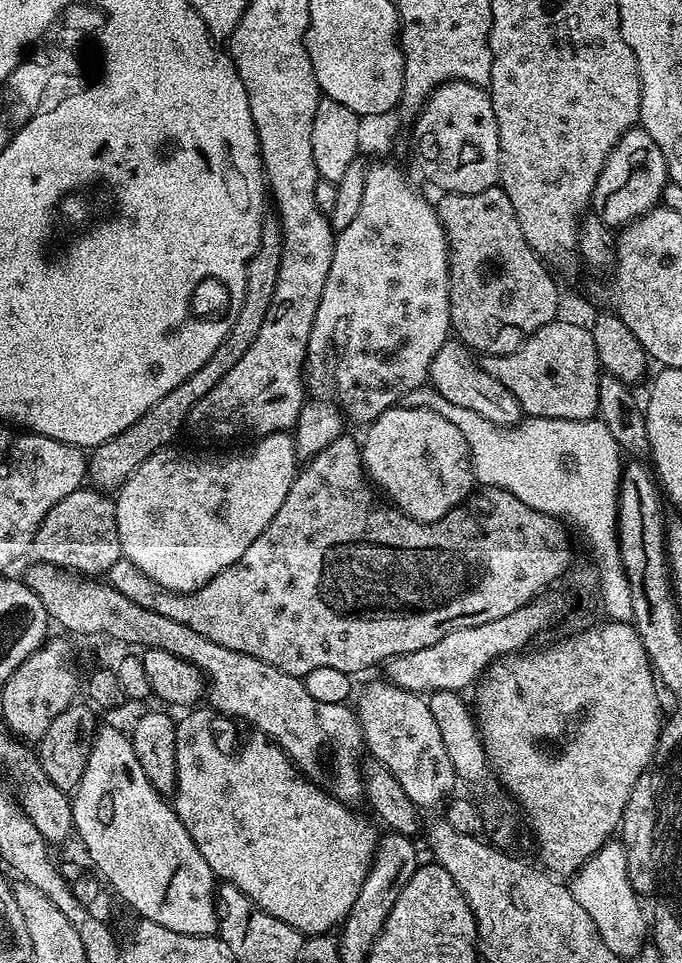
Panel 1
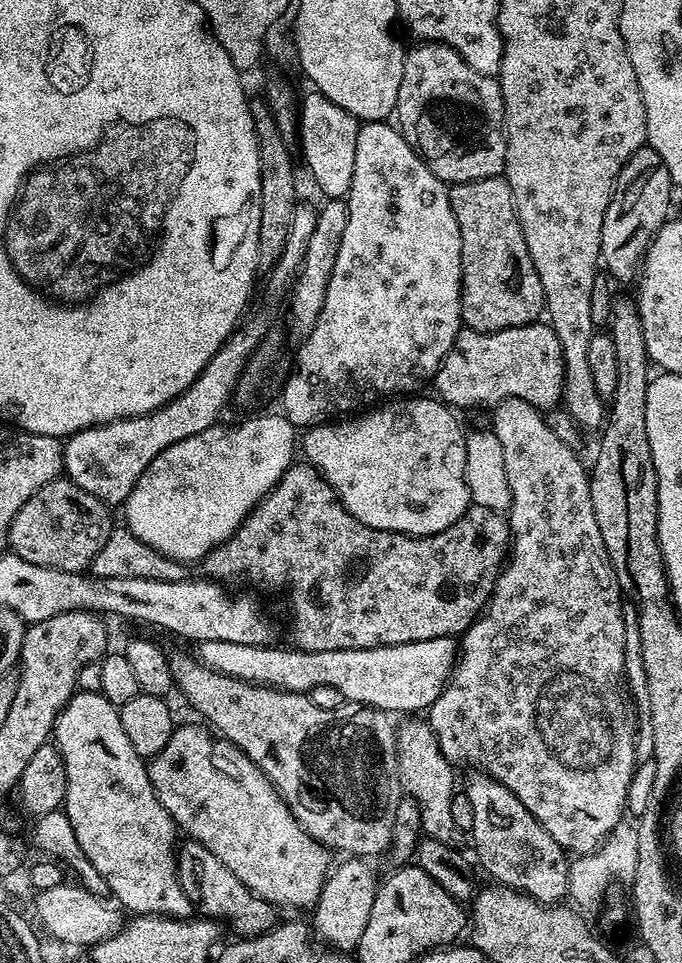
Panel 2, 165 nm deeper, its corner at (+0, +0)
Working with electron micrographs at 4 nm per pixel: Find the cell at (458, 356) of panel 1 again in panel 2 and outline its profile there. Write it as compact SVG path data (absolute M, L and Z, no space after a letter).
M506 398L500 404L495 405L491 412L492 424L490 424L490 431L498 438L498 442L502 446L502 462L506 470L506 482L512 499L512 503L506 509L506 519L510 529L510 555L507 557L504 567L500 570L500 577L496 580L496 589L493 590L488 605L477 616L476 621L462 634L462 639L458 644L456 667L452 669L452 677L448 679L448 684L442 690L442 694L438 694L436 701L426 710L426 719L442 746L442 754L453 766L460 766L460 763L465 760L466 763L473 764L471 766L473 769L487 772L495 780L502 782L502 786L506 786L506 790L510 790L514 794L514 798L518 798L518 802L522 802L522 806L526 806L526 810L530 810L530 814L534 814L534 818L538 818L538 822L542 822L546 834L550 834L550 838L554 838L554 842L558 842L558 846L562 846L565 852L569 854L594 852L607 840L611 831L625 819L630 782L632 781L632 775L636 773L638 763L638 755L636 756L636 728L632 725L632 712L628 709L628 696L624 693L624 647L628 644L628 632L630 636L629 625L622 622L622 614L626 611L626 604L622 599L620 583L614 574L614 566L610 562L610 554L606 554L606 542L602 542L602 530L598 530L598 522L594 519L594 502L590 502L590 486L588 485L590 472L586 464L583 464L576 457L575 450L540 417L543 416L541 409L530 406L530 402L526 402L522 398Z

